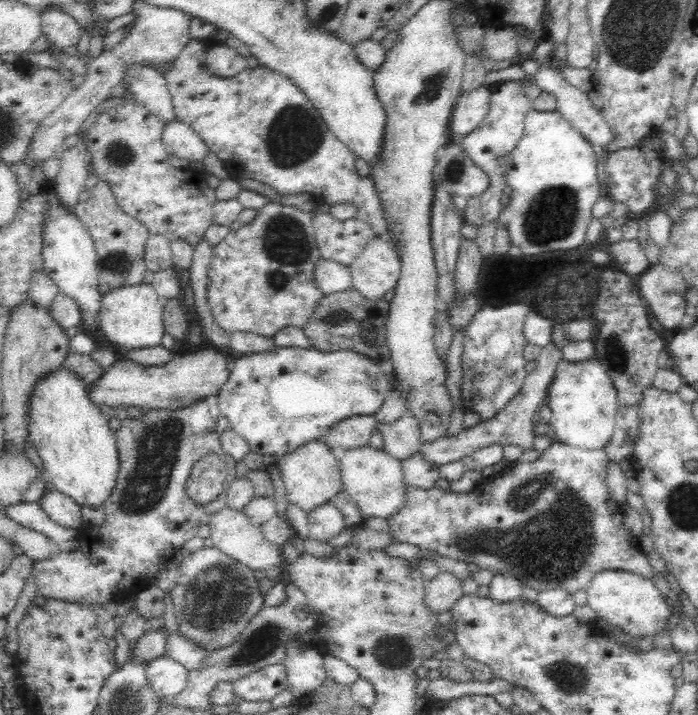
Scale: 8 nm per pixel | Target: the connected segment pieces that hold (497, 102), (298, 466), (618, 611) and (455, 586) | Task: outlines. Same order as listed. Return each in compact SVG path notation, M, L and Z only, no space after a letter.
M518 80L500 81L490 85L490 108L488 114L480 122L478 128L474 128L470 134L459 139L464 152L472 158L476 166L480 167L488 176L490 183L480 195L481 222L494 222L502 210L502 189L506 186L504 169L509 161L509 154L517 145L523 135L526 115L532 110L532 103L526 98L523 85Z
M323 439L308 442L294 452L277 458L274 465L282 474L289 502L302 509L307 515L325 504L324 502L330 502L333 496L343 490L339 460L336 460Z
M603 570L595 574L585 589L587 604L597 616L634 638L654 638L664 632L670 618L670 607L654 581L642 575L623 570Z
M440 571L432 580L426 582L425 604L434 614L451 610L454 603L464 596L461 580L452 573Z

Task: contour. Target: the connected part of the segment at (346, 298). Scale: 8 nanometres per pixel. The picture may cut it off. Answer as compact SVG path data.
M356 289L324 295L315 306L313 316L303 326L304 334L316 350L352 350L374 359L388 376L393 374L390 351L385 341L385 322L389 311L389 302L382 299L368 300Z

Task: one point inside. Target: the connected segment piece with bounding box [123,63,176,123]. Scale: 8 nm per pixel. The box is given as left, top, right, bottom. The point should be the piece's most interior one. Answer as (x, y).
(148, 86)

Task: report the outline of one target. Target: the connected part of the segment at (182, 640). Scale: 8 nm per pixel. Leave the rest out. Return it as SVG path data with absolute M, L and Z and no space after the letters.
M168 631L165 636L165 656L176 660L187 671L197 669L208 656L205 648L200 648L184 635Z

